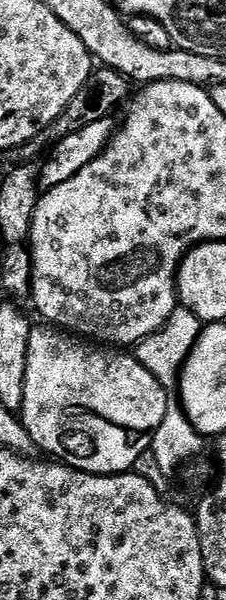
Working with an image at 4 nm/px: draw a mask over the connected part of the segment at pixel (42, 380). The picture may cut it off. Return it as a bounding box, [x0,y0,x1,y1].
[22,326,170,476]

